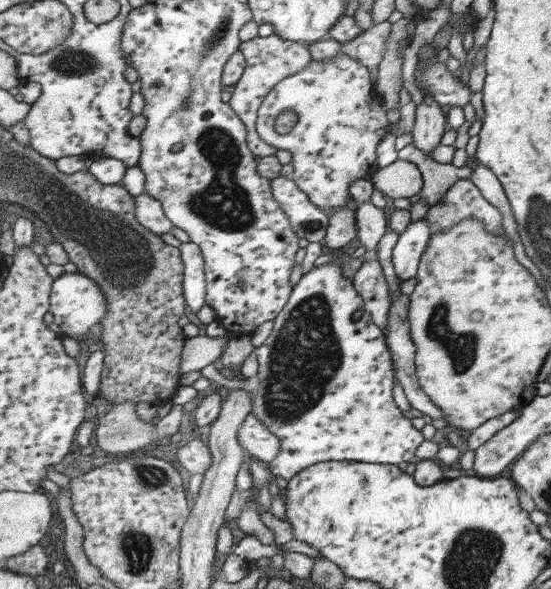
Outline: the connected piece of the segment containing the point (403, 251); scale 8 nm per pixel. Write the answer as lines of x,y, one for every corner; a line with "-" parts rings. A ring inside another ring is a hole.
426,219
410,223
408,229
400,235
393,251
392,263
398,279
402,282
417,278
423,253
428,250
432,229

